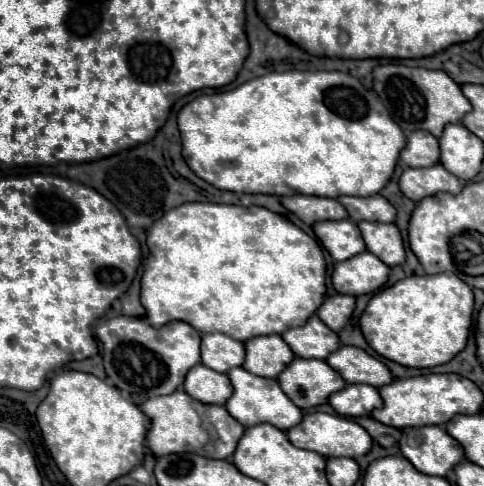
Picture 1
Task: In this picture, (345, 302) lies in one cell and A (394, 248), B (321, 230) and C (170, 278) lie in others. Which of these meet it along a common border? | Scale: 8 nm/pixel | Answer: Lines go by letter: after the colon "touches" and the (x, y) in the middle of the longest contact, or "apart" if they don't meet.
A: apart
B: apart
C: touches (321, 304)

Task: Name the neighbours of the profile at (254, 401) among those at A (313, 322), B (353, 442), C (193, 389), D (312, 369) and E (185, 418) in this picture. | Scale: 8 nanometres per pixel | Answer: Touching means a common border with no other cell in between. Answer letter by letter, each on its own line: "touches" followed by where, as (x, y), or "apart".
A: apart
B: touches (297, 424)
C: touches (231, 387)
D: touches (287, 395)
E: touches (234, 417)

